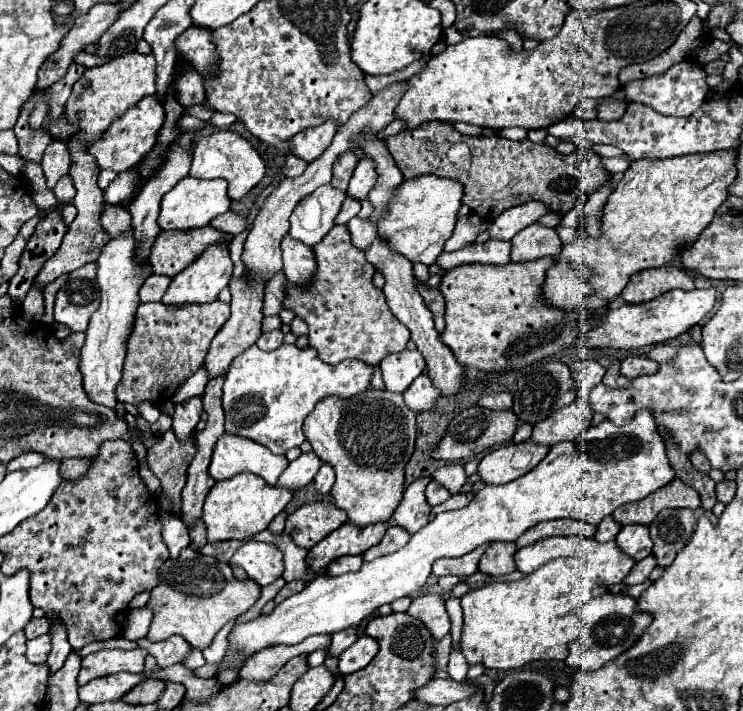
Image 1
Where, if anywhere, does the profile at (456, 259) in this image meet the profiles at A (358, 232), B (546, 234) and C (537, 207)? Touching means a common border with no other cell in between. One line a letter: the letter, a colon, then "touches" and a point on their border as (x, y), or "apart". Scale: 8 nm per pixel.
A: apart
B: touches (510, 251)
C: touches (500, 239)

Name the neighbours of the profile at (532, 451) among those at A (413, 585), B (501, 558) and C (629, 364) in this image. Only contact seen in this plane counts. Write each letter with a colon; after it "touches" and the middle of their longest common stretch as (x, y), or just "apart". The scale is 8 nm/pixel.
A: touches (522, 475)
B: apart
C: apart

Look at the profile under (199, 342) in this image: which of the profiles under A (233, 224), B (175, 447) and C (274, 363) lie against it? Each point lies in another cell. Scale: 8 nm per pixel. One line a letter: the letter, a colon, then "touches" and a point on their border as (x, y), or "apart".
A: apart
B: apart
C: apart

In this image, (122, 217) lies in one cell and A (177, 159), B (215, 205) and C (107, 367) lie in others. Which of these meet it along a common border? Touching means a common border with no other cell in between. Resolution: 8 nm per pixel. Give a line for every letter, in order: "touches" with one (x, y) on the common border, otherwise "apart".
A: touches (131, 218)
B: apart
C: touches (121, 234)

